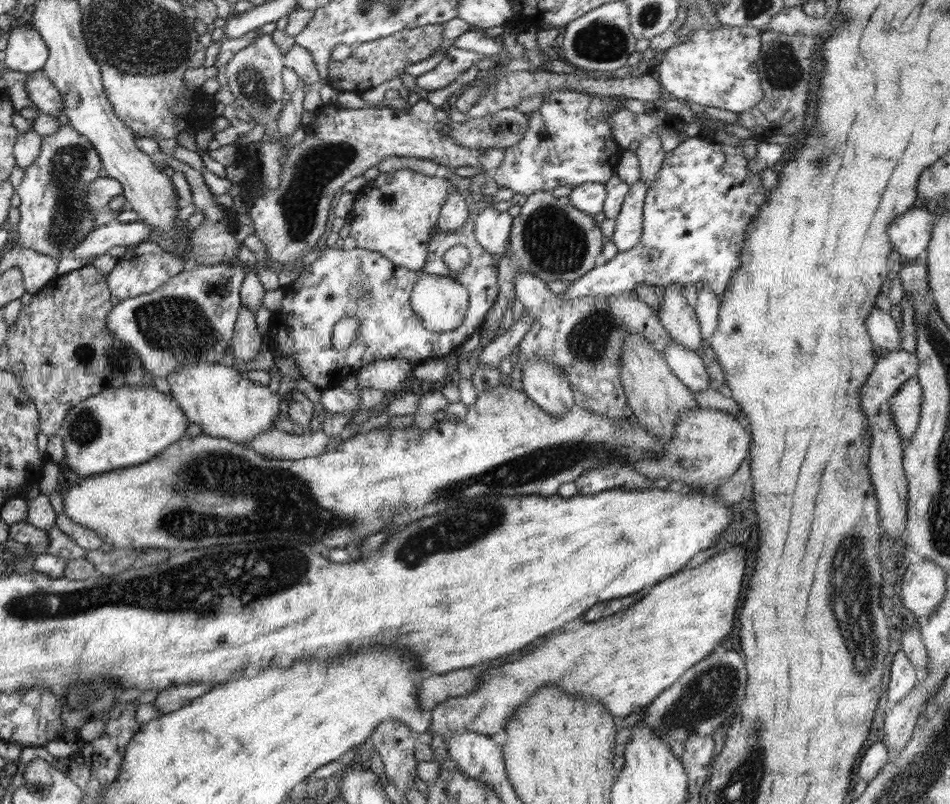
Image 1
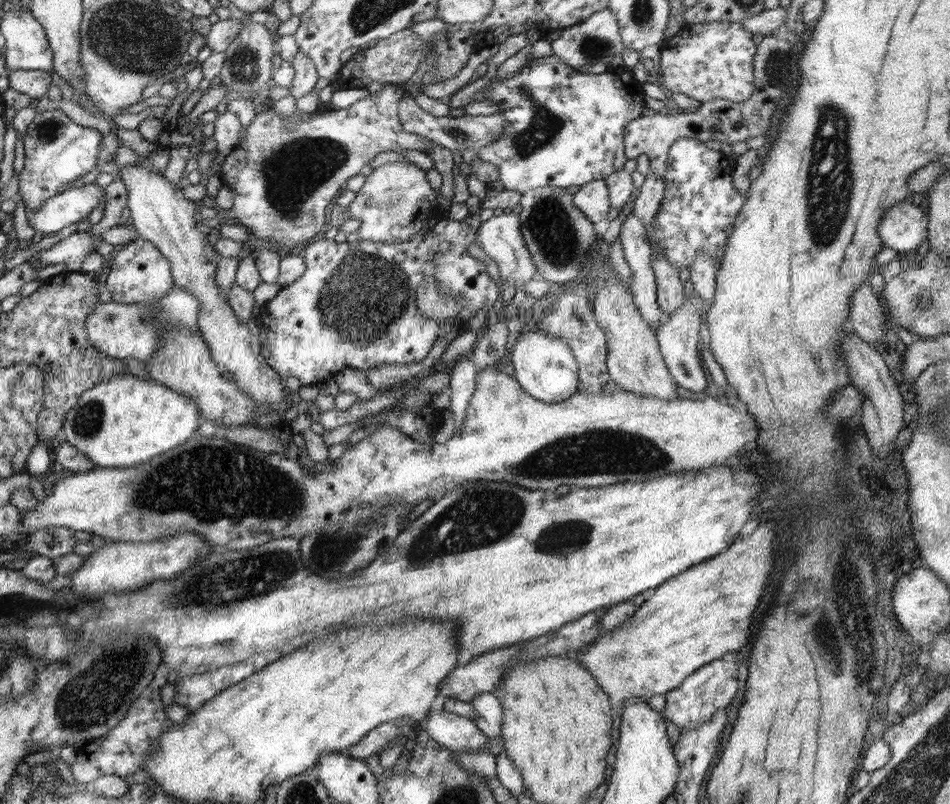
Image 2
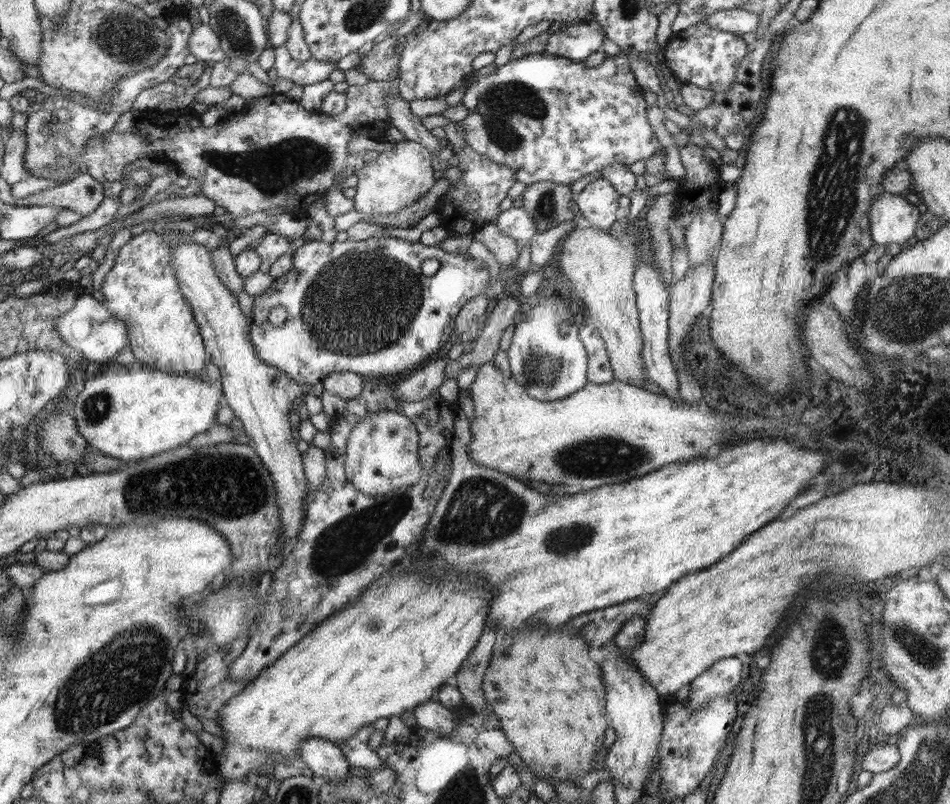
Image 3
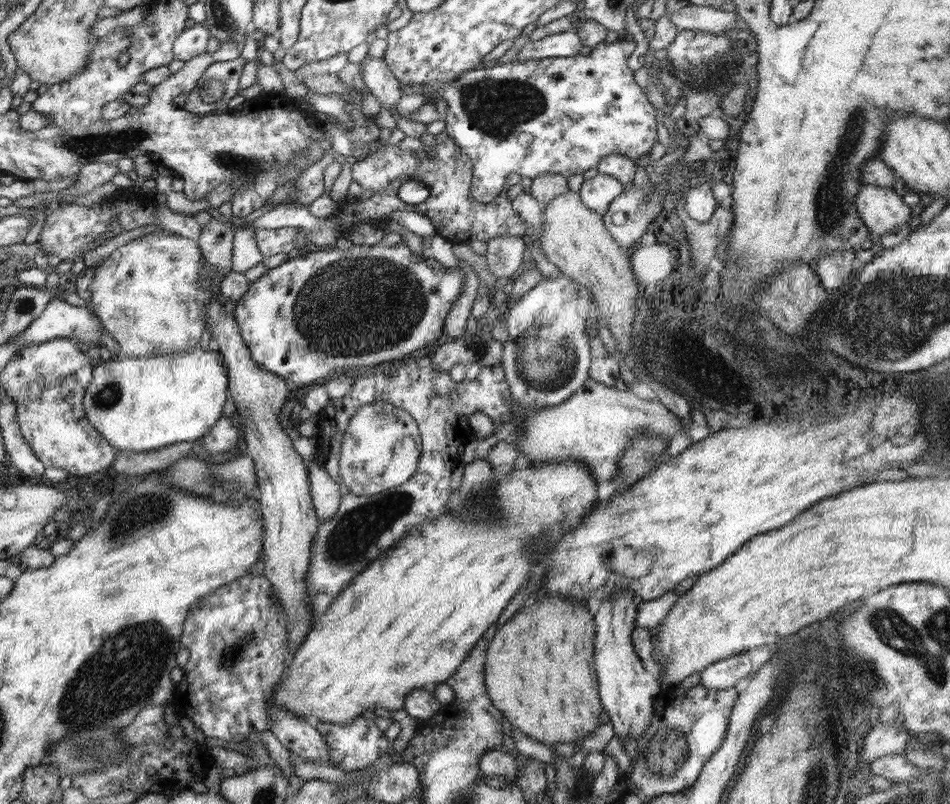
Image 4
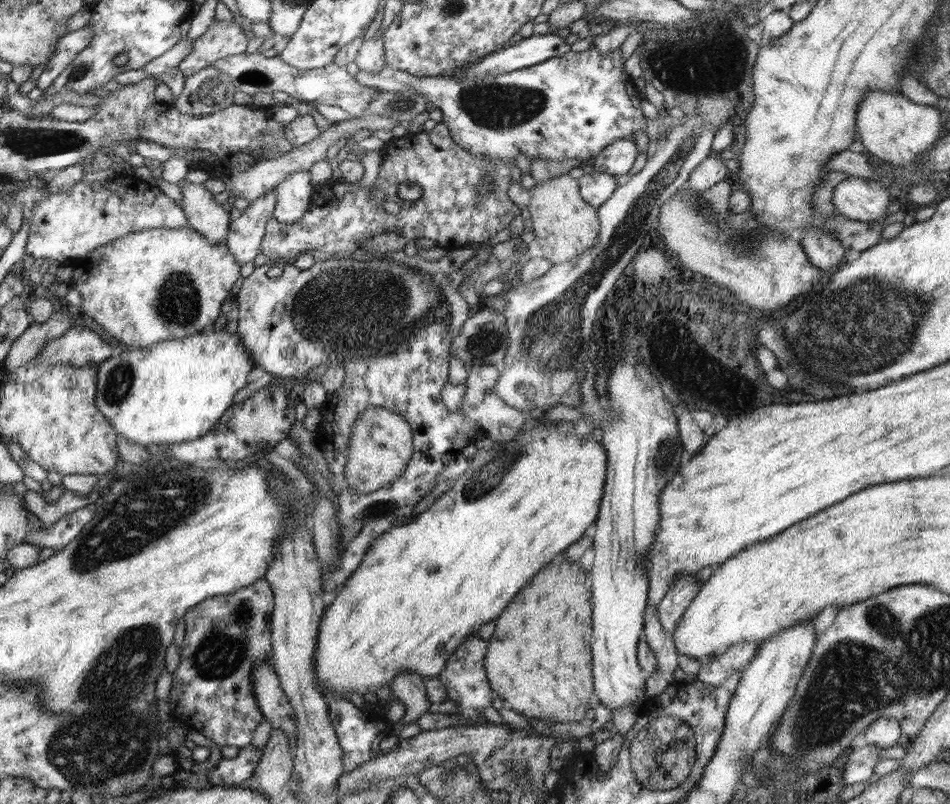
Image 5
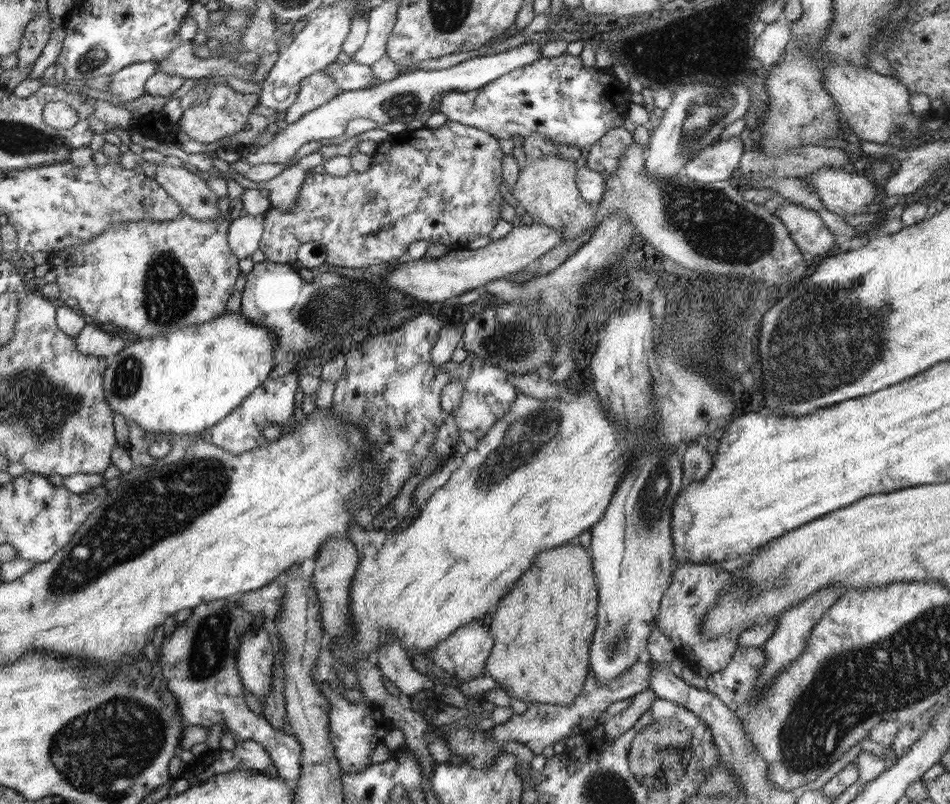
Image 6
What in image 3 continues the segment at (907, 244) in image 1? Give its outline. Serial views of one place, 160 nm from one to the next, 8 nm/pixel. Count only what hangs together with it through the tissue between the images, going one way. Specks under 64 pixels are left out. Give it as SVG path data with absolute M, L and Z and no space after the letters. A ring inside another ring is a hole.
M884 191L869 208L869 231L876 244L905 246L915 235L919 224L921 205L910 203L905 195Z

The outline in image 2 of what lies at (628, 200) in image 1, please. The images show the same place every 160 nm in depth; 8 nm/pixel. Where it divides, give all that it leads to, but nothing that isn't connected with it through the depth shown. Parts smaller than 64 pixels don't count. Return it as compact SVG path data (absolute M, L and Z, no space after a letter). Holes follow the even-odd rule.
M629 213L626 216L624 224L621 226L619 237L624 252L624 258L632 270L633 280L630 284L627 284L627 286L629 286L631 290L633 302L638 312L640 312L640 315L642 315L643 320L646 320L646 322L656 330L658 326L664 322L664 313L660 311L657 302L658 298L656 298L656 294L658 294L656 278L651 266L653 250L649 238L647 237L647 231L648 229L644 226L644 223L636 217L634 213Z

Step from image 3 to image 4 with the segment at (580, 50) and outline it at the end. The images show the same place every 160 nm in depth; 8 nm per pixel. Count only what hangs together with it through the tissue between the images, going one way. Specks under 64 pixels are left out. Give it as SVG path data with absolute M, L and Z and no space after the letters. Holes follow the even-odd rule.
M572 29L545 36L542 40L528 41L516 56L516 61L541 58L568 58L580 55L582 42Z

